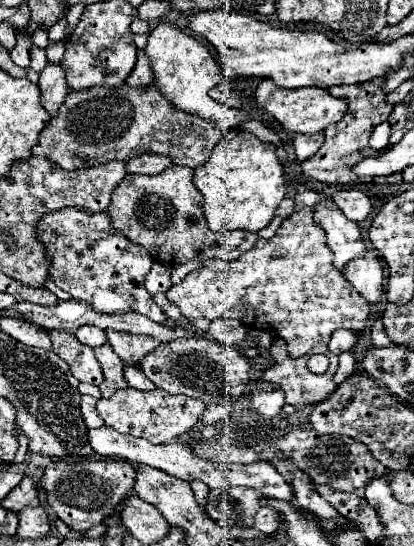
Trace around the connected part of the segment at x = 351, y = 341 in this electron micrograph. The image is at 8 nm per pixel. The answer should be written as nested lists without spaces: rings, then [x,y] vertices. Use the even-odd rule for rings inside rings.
[[[339,329],[337,333],[333,333],[333,337],[329,341],[329,351],[339,356],[341,353],[345,353],[345,351],[351,351],[355,345],[357,345],[357,335],[353,331]]]

